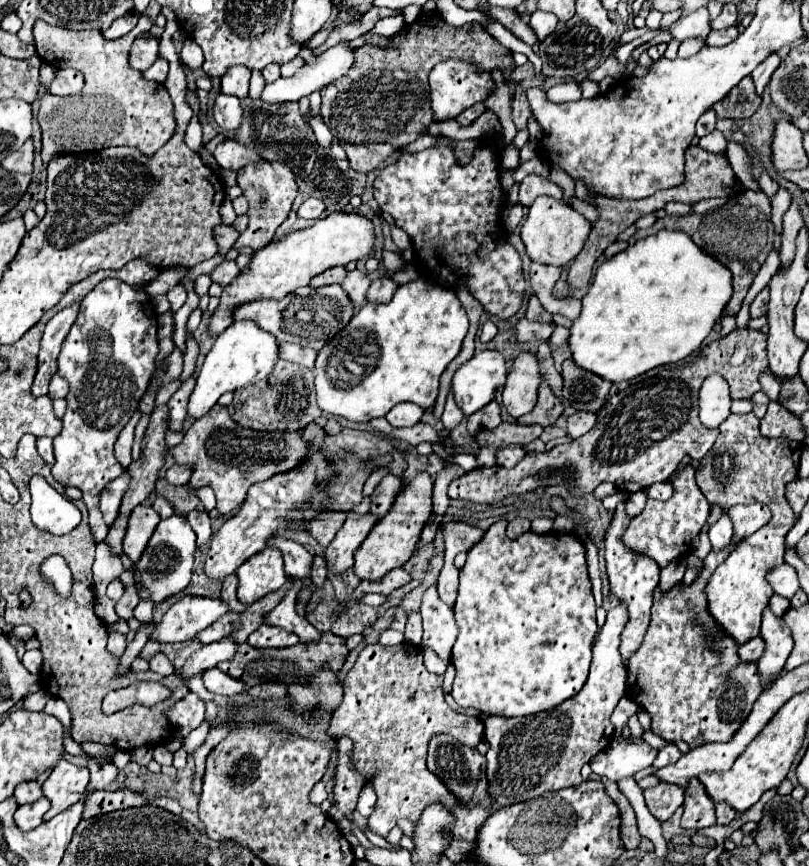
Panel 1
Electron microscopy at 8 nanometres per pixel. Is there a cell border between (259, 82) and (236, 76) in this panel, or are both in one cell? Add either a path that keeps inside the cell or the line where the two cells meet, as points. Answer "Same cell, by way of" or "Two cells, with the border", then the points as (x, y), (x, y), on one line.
Two cells, with the border (248, 96), (252, 70)

